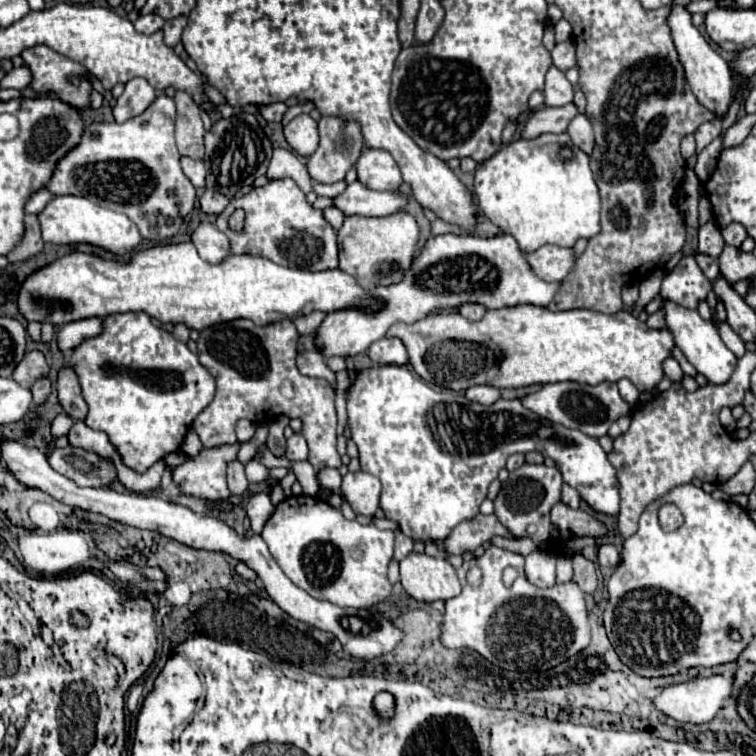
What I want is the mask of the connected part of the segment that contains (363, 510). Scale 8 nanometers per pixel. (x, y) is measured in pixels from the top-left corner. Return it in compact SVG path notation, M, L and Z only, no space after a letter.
M348 472L342 478L340 496L352 506L356 514L374 516L380 500L380 480L368 472Z

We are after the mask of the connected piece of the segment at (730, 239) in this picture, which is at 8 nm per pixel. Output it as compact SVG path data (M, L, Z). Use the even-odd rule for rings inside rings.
M730 224L722 230L722 238L728 246L734 246L734 248L740 248L740 244L744 242L746 238L746 230L742 224Z

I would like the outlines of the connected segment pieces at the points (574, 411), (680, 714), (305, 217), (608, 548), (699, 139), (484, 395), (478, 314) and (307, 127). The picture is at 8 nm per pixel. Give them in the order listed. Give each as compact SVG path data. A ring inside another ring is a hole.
M556 382L556 384L544 384L538 392L526 394L524 398L520 398L522 406L526 406L528 410L532 410L534 414L542 416L542 418L550 418L556 424L562 424L566 428L574 428L574 430L582 430L584 434L592 436L592 438L600 438L608 432L610 424L632 412L632 406L626 404L614 382L602 382L598 386L590 386L590 384L578 384L578 382Z
M708 676L708 678L694 678L688 682L680 682L680 684L670 684L666 686L652 702L654 706L664 712L666 716L678 720L678 722L690 722L690 724L704 724L708 720L712 720L716 716L716 712L722 708L722 704L726 702L726 698L730 696L730 686L732 686L732 678L724 678L724 676Z
M290 178L270 180L266 186L254 188L244 198L230 198L226 210L216 220L216 228L228 236L232 254L262 256L280 266L312 272L338 268L336 230L324 220L322 210L314 208ZM236 208L244 208L246 212L244 228L240 232L230 230L228 226L228 218Z
M598 544L596 546L596 554L598 554L598 564L600 566L616 568L618 562L620 562L620 554L612 544Z
M714 118L714 120L710 120L710 122L704 122L696 132L694 132L694 136L696 136L696 154L700 154L714 138L718 138L722 134L722 122L720 122L720 118Z
M472 386L464 394L472 402L478 402L478 404L484 404L484 406L494 404L500 398L500 390L494 388L494 386Z
M462 304L462 306L458 308L458 312L460 312L464 318L468 318L468 320L480 320L480 318L484 316L486 308L484 308L484 306L478 306L478 304Z
M310 114L296 116L286 128L284 136L292 150L296 150L300 156L310 156L318 146L318 128L316 122L310 118Z

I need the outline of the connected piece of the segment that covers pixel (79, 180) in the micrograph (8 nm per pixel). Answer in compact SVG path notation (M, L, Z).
M160 94L136 118L130 118L122 124L96 122L86 126L80 144L76 144L70 152L66 152L66 158L62 158L62 162L56 162L54 174L44 188L50 190L52 194L84 196L98 206L126 214L138 226L138 232L146 240L164 240L174 236L180 230L188 212L192 210L196 198L196 188L188 182L188 178L182 174L180 168L180 152L174 142L174 118L176 118L174 100L168 98L166 94Z

